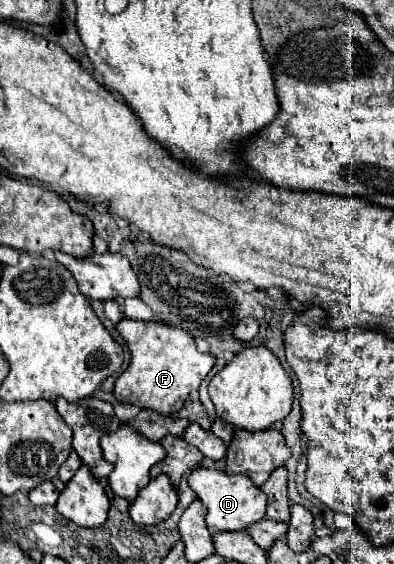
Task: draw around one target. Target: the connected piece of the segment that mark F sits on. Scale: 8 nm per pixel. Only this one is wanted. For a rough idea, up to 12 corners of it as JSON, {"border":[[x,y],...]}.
{"border":[[122,319],[120,403],[172,413],[214,367],[192,333]]}

